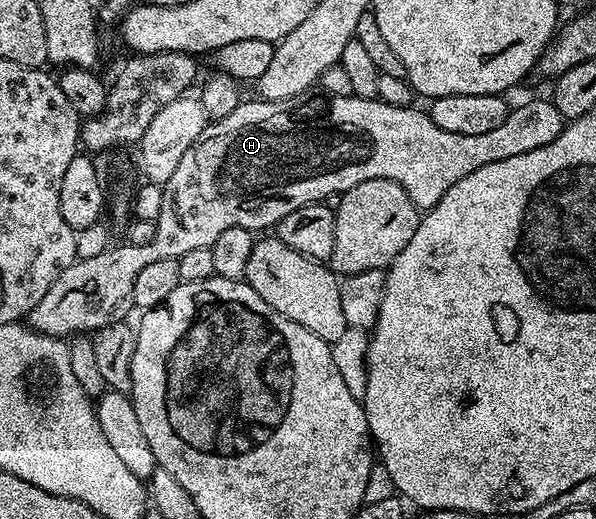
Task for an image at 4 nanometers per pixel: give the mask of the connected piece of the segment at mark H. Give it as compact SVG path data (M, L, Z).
M321 96L299 103L244 99L238 107L234 107L229 117L211 122L190 151L182 155L174 175L170 175L162 187L162 211L155 221L154 239L145 245L121 243L117 249L116 246L109 247L102 251L102 255L94 255L94 259L78 259L66 267L66 271L54 279L54 287L38 299L38 307L28 313L27 324L37 333L61 339L95 334L96 330L125 320L129 316L127 313L133 312L134 283L142 267L148 263L158 263L158 259L176 259L198 247L210 249L222 231L234 227L249 231L271 230L279 221L286 219L290 211L327 202L358 183L366 183L366 179L390 179L398 183L398 187L410 195L417 209L427 211L439 203L442 195L446 195L458 179L466 179L470 171L478 171L478 167L486 167L486 163L502 163L502 159L526 155L526 151L546 147L558 139L566 124L566 118L560 114L558 107L554 107L551 100L544 99L528 101L517 109L516 106L509 108L506 123L495 131L486 131L482 135L450 135L450 131L442 131L442 127L438 127L438 123L434 123L423 108L392 106L376 97Z

